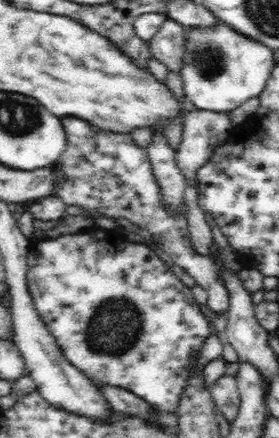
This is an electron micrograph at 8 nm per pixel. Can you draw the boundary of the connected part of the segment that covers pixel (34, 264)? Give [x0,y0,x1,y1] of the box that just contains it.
[26,225,217,413]

